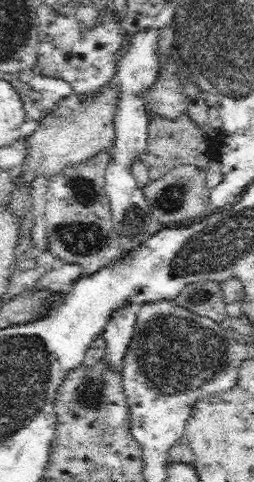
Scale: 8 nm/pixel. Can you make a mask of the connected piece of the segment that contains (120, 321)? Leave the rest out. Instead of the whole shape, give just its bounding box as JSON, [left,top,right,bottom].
[102,304,137,371]

